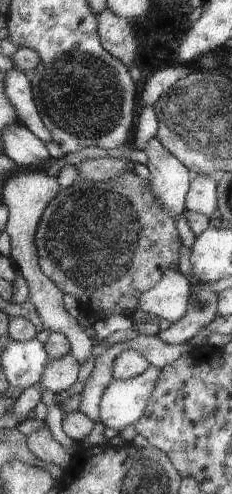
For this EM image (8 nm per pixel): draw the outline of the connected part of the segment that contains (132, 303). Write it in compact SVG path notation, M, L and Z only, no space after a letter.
M125 173L115 180L107 182L90 181L87 179L76 180L71 185L62 186L62 189L50 200L42 214L35 235L35 244L38 252L39 266L42 273L48 276L51 282L63 293L72 295L79 303L82 312L91 313L98 319L111 315L132 316L139 308L140 297L147 291L151 291L159 283L166 272L179 267L181 260L182 242L178 236L178 230L174 226L174 215L163 208L163 204L152 193L151 185L147 180L138 177L135 173Z

